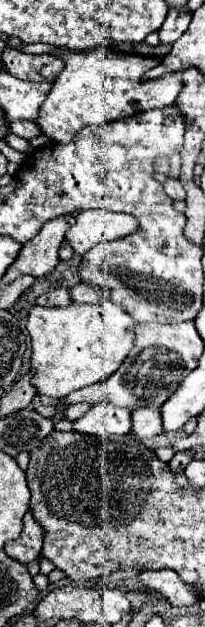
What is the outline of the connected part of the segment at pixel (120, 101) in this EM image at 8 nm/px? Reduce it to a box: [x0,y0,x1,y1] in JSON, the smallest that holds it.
[17,44,181,144]

